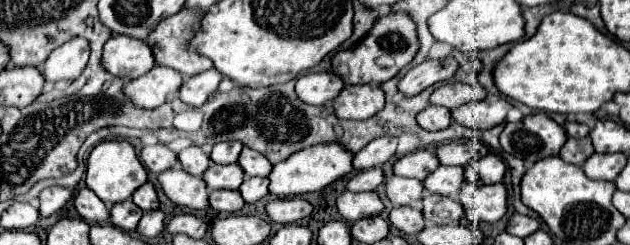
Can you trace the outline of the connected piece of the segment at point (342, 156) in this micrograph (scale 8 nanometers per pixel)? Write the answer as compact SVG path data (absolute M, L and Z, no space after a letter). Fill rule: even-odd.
M319 143L293 153L289 159L277 163L269 175L269 191L277 197L295 197L309 191L321 191L339 177L353 171L353 153L341 143Z

